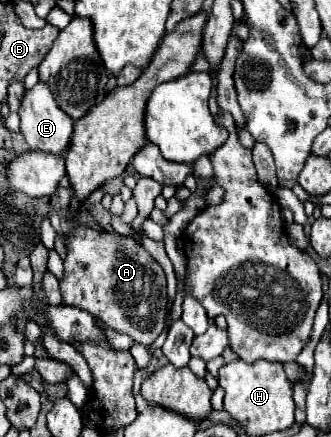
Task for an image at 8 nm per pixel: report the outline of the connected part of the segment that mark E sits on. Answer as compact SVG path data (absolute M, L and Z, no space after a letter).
M38 81L32 89L24 91L18 115L20 115L20 133L24 135L30 149L64 153L66 147L70 145L74 121L68 119L68 115L64 115L64 111L60 111L60 107L56 107L56 101L52 99L52 91L48 91L48 87L44 87L44 83Z

